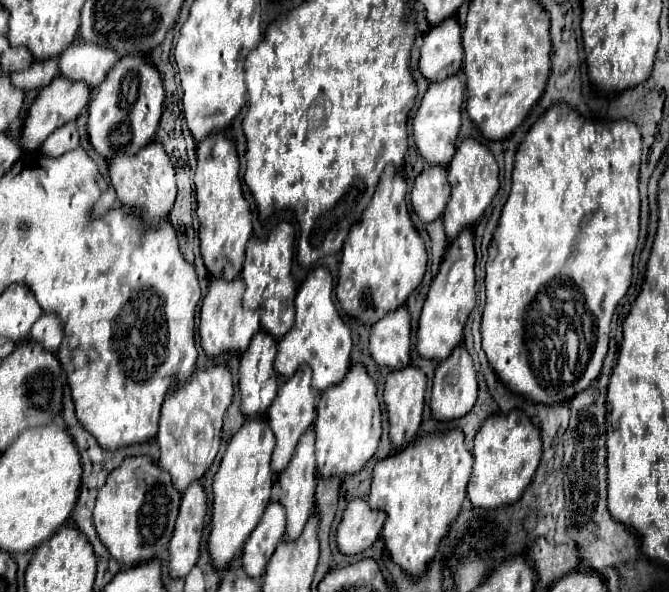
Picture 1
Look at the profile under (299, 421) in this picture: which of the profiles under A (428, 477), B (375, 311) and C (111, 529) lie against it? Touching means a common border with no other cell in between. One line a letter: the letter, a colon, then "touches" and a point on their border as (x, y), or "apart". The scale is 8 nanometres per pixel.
A: apart
B: apart
C: apart

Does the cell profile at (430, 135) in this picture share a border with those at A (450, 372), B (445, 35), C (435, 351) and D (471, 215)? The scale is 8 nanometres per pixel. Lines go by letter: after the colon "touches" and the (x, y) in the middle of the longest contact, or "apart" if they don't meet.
A: apart
B: touches (446, 77)
C: apart
D: touches (454, 153)

